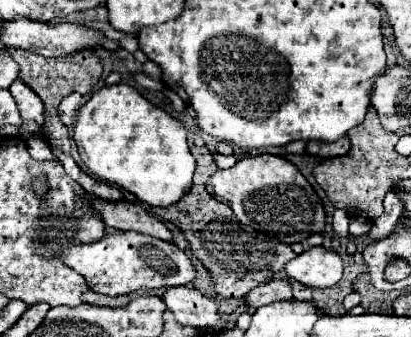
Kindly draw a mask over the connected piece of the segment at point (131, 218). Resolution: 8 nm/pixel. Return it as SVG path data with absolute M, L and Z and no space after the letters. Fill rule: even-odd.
M91 197L91 203L95 209L101 213L103 221L107 227L119 229L119 231L135 231L141 235L151 235L161 241L173 241L173 231L169 231L163 221L159 221L153 215L147 215L143 207L119 201L119 203L109 203L109 201L99 201Z

